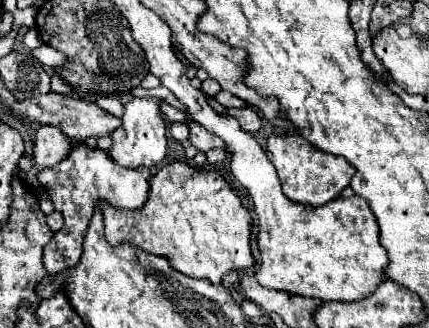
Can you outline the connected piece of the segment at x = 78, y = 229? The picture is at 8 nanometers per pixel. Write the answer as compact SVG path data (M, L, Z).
M80 142L72 146L70 154L62 162L58 162L52 168L40 170L38 180L48 190L54 208L64 214L64 228L52 236L52 240L46 244L44 250L44 266L48 274L56 274L74 266L82 256L82 238L86 234L88 222L100 198L108 200L118 208L128 208L128 210L136 210L146 202L150 188L148 184L150 170L146 166L140 168L120 166L108 156L106 150L88 148L84 142Z

